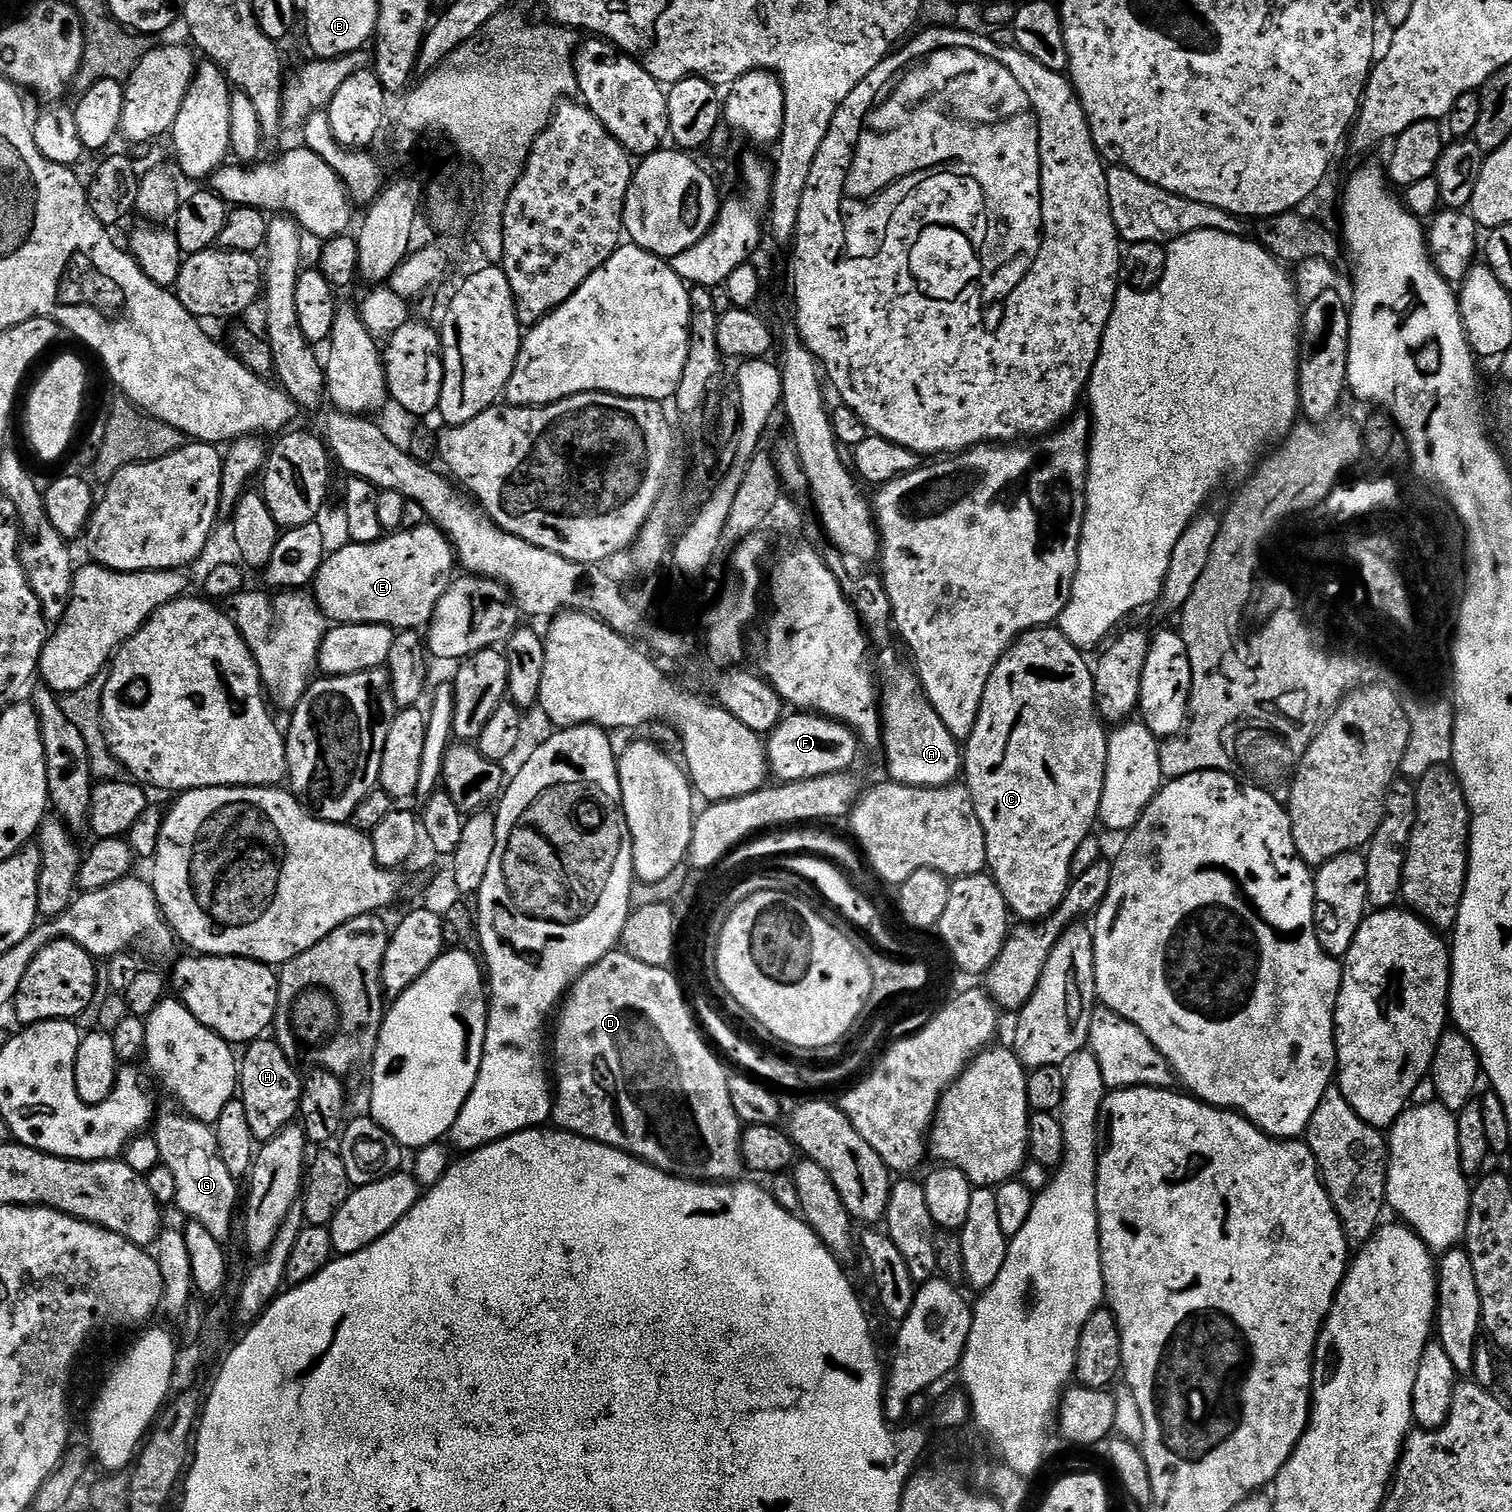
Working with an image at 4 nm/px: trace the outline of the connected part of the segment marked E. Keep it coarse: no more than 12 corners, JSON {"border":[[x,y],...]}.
{"border":[[425,522],[316,574],[333,625],[431,624],[458,561]]}

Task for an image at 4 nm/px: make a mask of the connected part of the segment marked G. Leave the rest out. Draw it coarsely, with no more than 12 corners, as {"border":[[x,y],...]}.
{"border":[[163,1112],[154,1135],[175,1207],[229,1243],[239,1185],[215,1129]]}

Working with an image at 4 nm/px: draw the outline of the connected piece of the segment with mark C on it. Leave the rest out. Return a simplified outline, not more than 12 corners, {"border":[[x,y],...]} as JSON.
{"border":[[1085,653],[994,666],[962,776],[1020,922],[1059,908],[1109,733]]}

